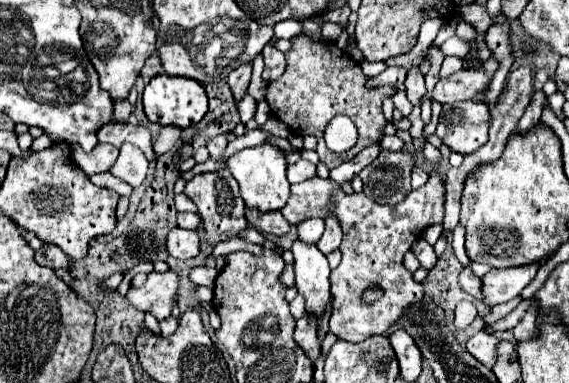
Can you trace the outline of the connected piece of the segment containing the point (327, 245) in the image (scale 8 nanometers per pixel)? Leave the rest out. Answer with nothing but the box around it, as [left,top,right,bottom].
[317,217,341,255]

